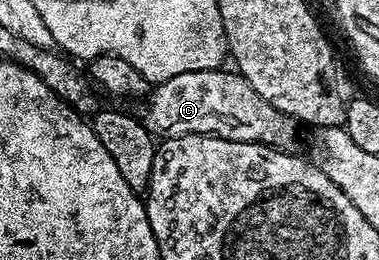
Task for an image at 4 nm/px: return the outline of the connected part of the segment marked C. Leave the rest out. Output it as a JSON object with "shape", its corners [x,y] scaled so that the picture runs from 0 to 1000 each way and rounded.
{"shape":[[[594,258],[559,269],[507,269],[496,285],[464,285],[464,300],[443,300],[430,323],[404,327],[391,381],[383,388],[385,435],[372,435],[375,481],[409,531],[441,538],[475,531],[485,515],[528,515],[530,523],[567,523],[602,531],[612,546],[670,546],[673,554],[710,554],[715,569],[747,577],[773,573],[786,538],[789,465],[770,458],[760,438],[728,423],[675,346],[665,346],[660,319],[623,269],[596,277]]]}

